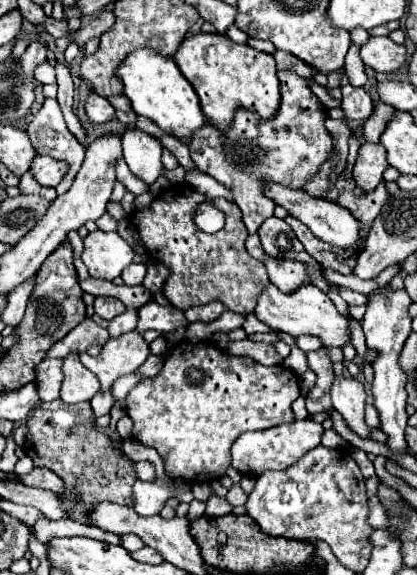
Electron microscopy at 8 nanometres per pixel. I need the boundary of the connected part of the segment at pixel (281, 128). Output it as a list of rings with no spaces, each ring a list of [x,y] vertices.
[[[279,71],[277,75],[281,103],[273,119],[263,119],[255,111],[241,107],[235,111],[233,123],[227,131],[205,125],[195,131],[189,147],[195,167],[215,177],[233,193],[235,205],[243,211],[243,223],[249,235],[253,235],[261,223],[275,213],[275,201],[263,193],[263,185],[279,183],[303,191],[303,185],[319,173],[319,165],[323,165],[333,151],[333,141],[325,127],[327,109],[309,89],[307,79],[291,71]]]

